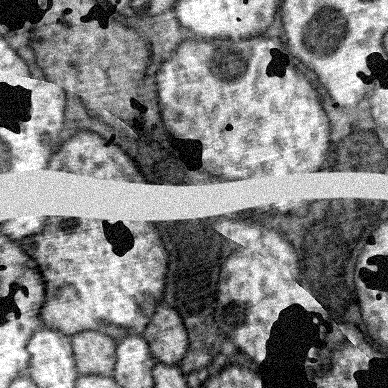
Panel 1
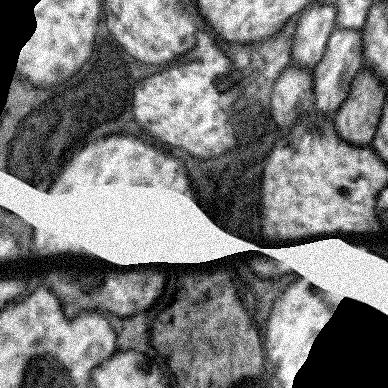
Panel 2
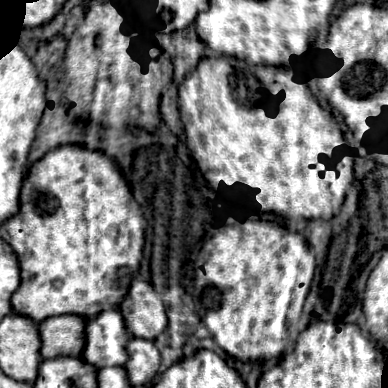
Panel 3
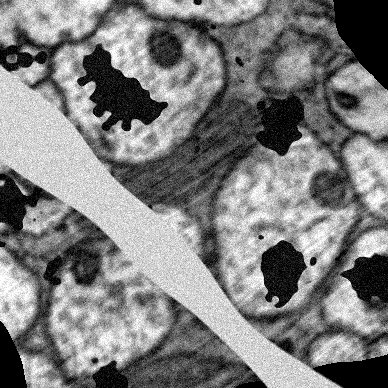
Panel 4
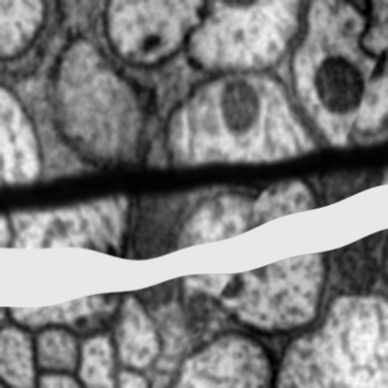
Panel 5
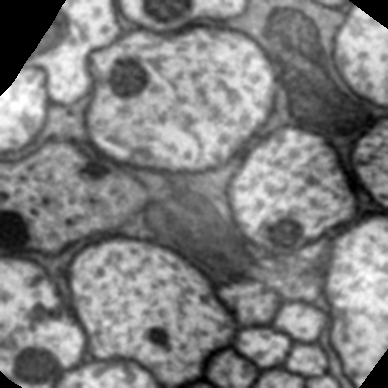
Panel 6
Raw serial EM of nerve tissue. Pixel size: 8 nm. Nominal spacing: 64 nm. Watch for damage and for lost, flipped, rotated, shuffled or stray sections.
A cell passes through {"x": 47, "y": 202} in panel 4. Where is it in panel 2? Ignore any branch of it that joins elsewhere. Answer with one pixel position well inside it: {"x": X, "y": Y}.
{"x": 291, "y": 95}

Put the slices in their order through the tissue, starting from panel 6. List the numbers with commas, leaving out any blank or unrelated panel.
6, 2, 1, 3, 5, 4

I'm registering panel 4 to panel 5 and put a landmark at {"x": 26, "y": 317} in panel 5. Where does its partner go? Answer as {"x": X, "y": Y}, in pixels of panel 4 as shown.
{"x": 62, "y": 65}

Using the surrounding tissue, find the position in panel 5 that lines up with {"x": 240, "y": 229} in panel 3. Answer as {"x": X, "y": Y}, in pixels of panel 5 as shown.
{"x": 214, "y": 201}

